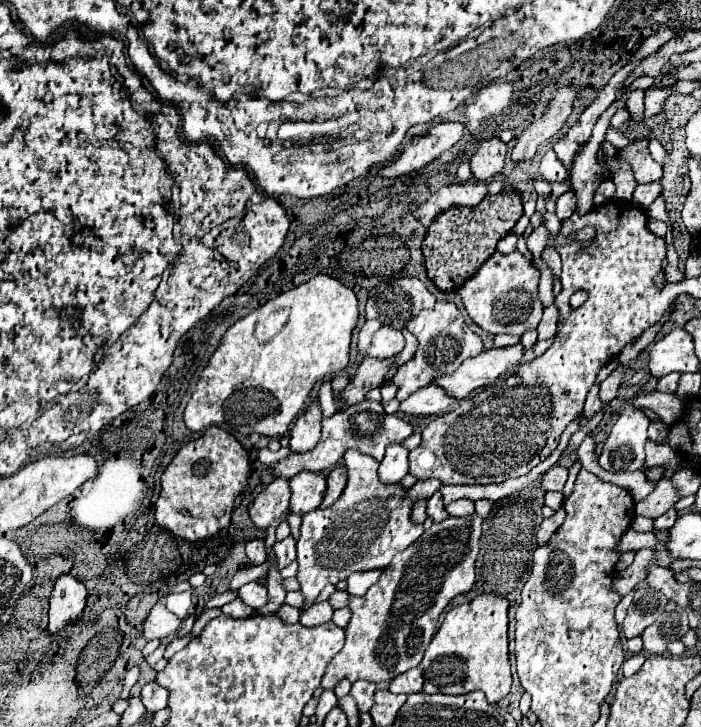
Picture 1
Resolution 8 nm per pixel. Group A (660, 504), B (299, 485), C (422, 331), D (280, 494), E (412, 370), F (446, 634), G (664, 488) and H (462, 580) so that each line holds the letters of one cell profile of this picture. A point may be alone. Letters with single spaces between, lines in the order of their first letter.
A G
B
C E
D
F
H

